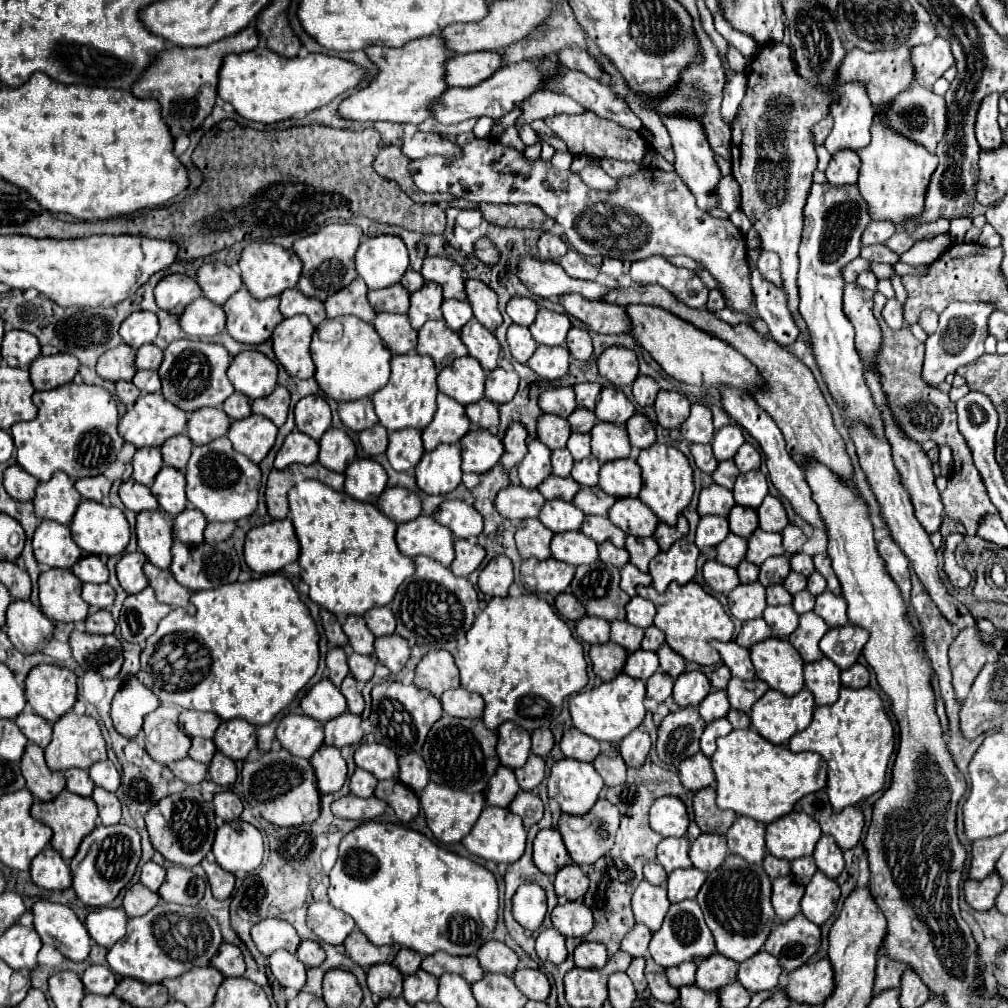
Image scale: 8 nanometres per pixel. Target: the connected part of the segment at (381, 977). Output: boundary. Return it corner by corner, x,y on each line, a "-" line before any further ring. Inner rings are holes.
380,963
368,969
368,987
382,999
402,995
402,979
402,973
390,963

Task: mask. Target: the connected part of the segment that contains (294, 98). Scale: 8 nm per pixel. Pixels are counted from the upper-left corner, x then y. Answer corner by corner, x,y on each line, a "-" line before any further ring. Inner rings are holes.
258,45
252,51
226,55
220,69
218,95
232,103
238,115
250,121
276,123
292,119
294,115
306,115
314,109
328,105
334,97
348,89
354,89
366,77
366,69
324,53
308,53
306,57
280,57
272,49

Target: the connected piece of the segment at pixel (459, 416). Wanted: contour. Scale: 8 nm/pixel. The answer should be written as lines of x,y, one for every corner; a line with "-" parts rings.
438,393
438,411
434,413
432,423
422,431
424,449
432,451
442,443
458,443
468,429
470,421
464,413
464,407
452,397

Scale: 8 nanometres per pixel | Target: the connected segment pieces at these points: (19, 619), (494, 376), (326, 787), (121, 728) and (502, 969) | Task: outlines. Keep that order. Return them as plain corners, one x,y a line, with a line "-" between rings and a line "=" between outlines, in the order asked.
12,601
6,611
6,635
12,645
24,653
40,653
40,645
50,641
56,625
30,601
=
494,369
486,377
486,399
502,405
508,403
518,391
518,373
516,371
504,371
=
322,745
310,759
314,771
316,771
316,781
318,781
318,791
320,793
336,793
346,781
346,761
340,755
340,749
=
136,677
124,681
122,689
112,701
112,721
114,729
124,737
136,737
142,729
142,719
146,713
158,707
156,695
146,689
=
488,941
478,951
478,961
486,973
502,973
508,977
512,977
518,967
516,953
506,943
500,941

